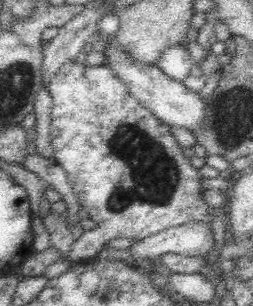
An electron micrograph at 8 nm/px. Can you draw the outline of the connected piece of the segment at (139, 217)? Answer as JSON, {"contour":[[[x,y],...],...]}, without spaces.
{"contour":[[[75,59],[68,60],[68,62],[60,66],[54,74],[49,86],[49,93],[52,97],[52,108],[50,108],[50,119],[52,119],[52,126],[50,126],[50,135],[52,135],[52,145],[54,145],[53,158],[62,166],[68,175],[68,180],[72,183],[72,189],[80,207],[88,212],[90,218],[96,226],[92,230],[84,232],[78,240],[72,244],[72,250],[69,255],[70,262],[84,262],[92,260],[97,255],[104,254],[104,248],[110,240],[122,238],[130,239],[132,241],[140,241],[148,236],[157,234],[158,232],[167,230],[168,228],[175,228],[179,225],[192,223],[198,221],[198,218],[204,223],[210,223],[213,226],[213,218],[211,217],[212,208],[206,205],[203,198],[201,175],[194,168],[182,153],[182,146],[177,143],[174,135],[169,131],[170,126],[165,124],[154,113],[140,104],[140,101],[134,98],[126,88],[126,85],[118,78],[118,75],[108,67],[108,65],[88,66],[86,64],[75,63]]]}

